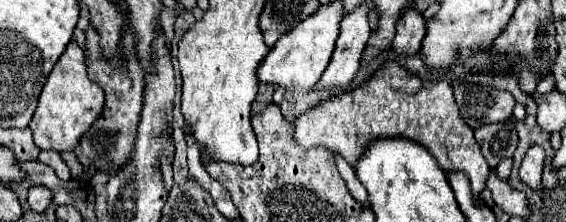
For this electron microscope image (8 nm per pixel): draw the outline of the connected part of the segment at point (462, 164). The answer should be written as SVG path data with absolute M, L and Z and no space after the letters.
M391 58L361 86L341 96L331 96L295 118L295 138L299 146L325 146L331 152L339 152L351 166L355 166L371 140L389 136L403 136L423 144L445 172L465 172L471 180L473 194L485 188L491 168L481 154L473 128L467 126L457 110L449 82L445 78L421 80Z

